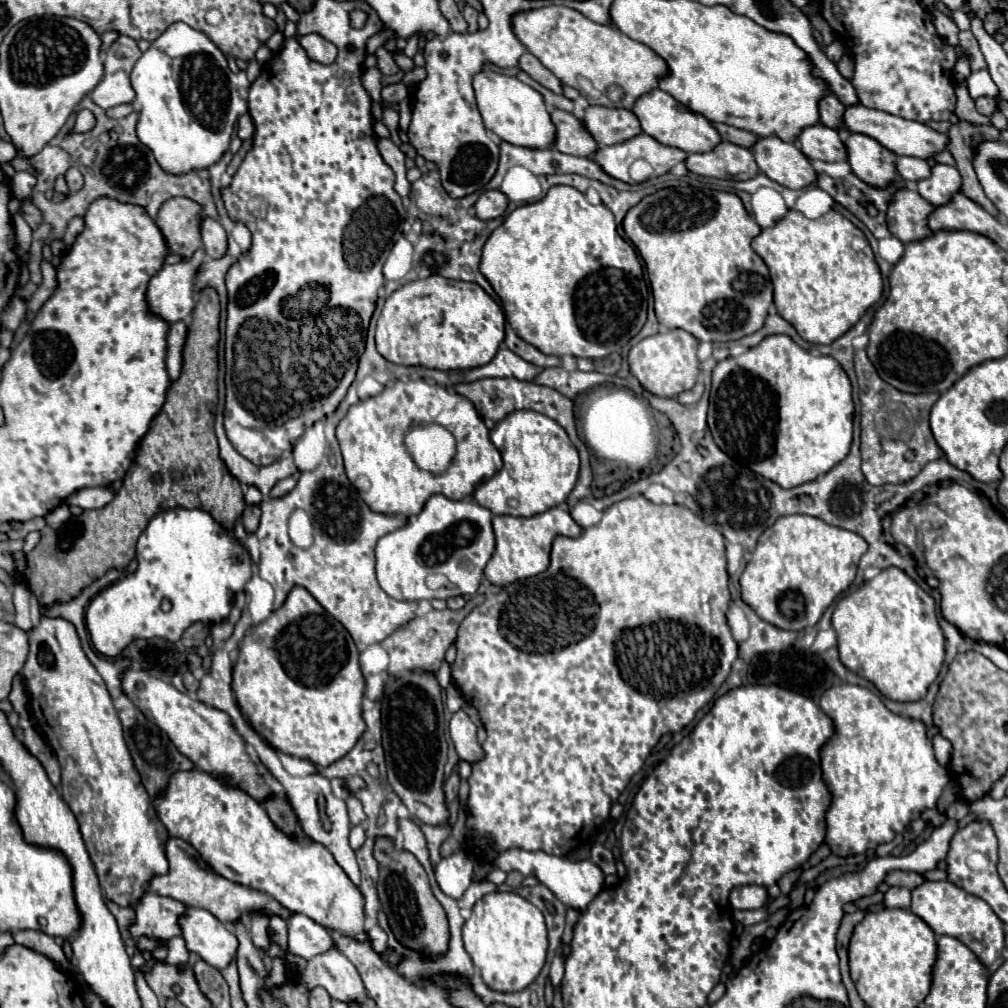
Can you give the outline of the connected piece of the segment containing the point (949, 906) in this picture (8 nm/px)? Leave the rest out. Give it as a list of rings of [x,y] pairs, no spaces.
[[[924,881],[912,891],[912,913],[916,913],[936,935],[950,935],[960,939],[968,949],[972,949],[978,959],[990,967],[1004,949],[1004,923],[1000,917],[976,895],[966,893],[950,881]]]

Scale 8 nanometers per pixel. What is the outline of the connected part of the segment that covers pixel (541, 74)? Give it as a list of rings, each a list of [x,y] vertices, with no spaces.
[[[524,53],[522,57],[520,57],[520,69],[522,71],[526,71],[534,81],[538,81],[540,85],[544,85],[546,89],[550,89],[552,93],[556,93],[556,95],[562,95],[562,83],[560,83],[560,79],[552,73],[552,71],[548,71],[532,53]]]

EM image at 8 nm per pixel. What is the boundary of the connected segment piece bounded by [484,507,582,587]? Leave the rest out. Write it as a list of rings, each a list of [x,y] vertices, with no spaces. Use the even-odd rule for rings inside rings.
[[[552,507],[546,513],[534,515],[534,517],[510,517],[510,515],[494,515],[492,517],[494,533],[496,533],[496,551],[492,559],[488,561],[484,575],[490,583],[504,587],[514,581],[534,577],[548,569],[550,563],[550,549],[552,541],[558,535],[566,537],[578,537],[582,533],[582,527],[572,519],[572,515],[560,507]]]

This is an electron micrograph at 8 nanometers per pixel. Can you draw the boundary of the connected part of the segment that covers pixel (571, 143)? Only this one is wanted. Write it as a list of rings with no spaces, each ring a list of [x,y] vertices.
[[[554,109],[554,111],[550,111],[550,117],[556,127],[554,149],[558,149],[560,153],[576,155],[576,157],[594,155],[594,151],[598,149],[596,141],[590,137],[590,133],[582,127],[582,123],[572,113]]]

